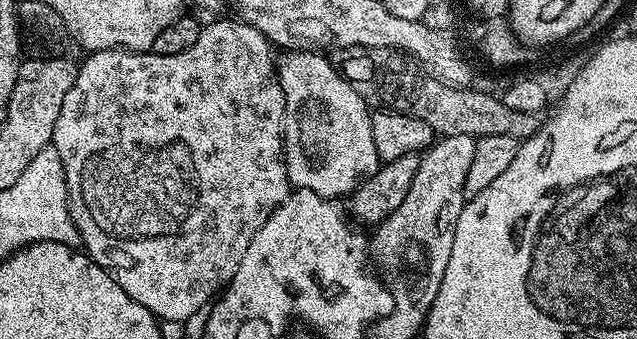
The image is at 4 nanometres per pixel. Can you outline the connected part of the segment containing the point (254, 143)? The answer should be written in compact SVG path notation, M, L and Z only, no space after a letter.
M224 18L213 19L216 20L213 24L205 23L198 42L194 42L190 50L182 50L182 54L158 54L151 50L131 52L128 48L88 52L84 65L81 63L77 67L74 86L66 90L58 122L54 122L51 143L62 157L62 166L66 170L68 209L74 226L80 232L83 251L115 278L128 297L146 306L146 310L164 322L186 321L190 314L227 288L238 270L238 262L242 262L242 254L246 254L246 246L250 246L250 238L254 238L256 231L290 191L288 171L284 165L284 95L278 75L278 60L275 55L272 57L273 45L262 33L254 30L254 26L236 18L220 19Z

